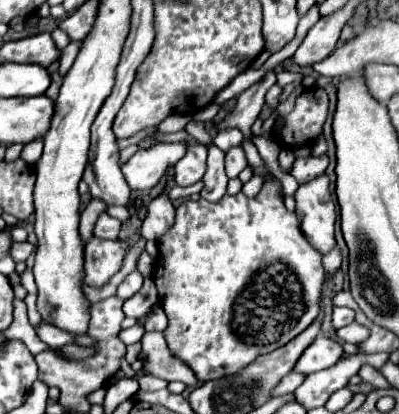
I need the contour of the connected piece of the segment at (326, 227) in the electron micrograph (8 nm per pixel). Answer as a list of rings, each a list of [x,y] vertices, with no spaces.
[[[321,174],[297,188],[295,214],[309,244],[321,254],[327,254],[335,246],[335,204],[327,174]]]

